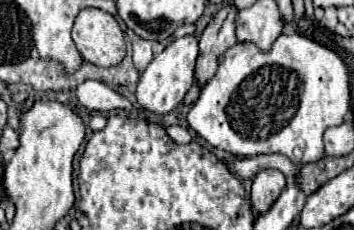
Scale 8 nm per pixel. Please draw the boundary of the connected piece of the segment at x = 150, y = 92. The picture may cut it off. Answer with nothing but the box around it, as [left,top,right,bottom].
[135,35,199,115]

